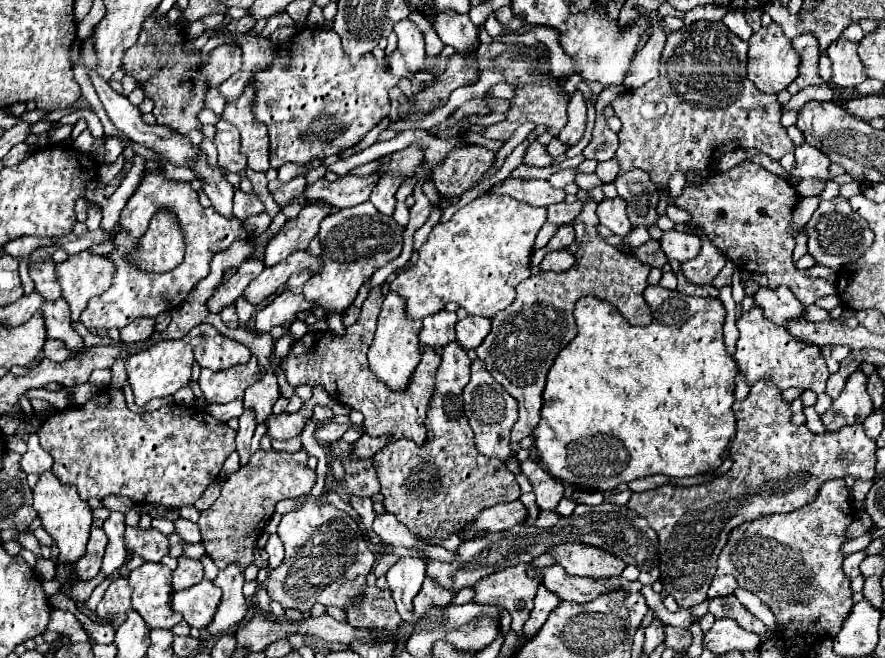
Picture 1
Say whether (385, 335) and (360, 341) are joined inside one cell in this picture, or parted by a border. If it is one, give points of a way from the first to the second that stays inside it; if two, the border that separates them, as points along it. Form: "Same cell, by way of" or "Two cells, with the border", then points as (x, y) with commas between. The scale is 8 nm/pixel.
Two cells, with the border (384, 297), (374, 340), (368, 351), (370, 369), (378, 378)

